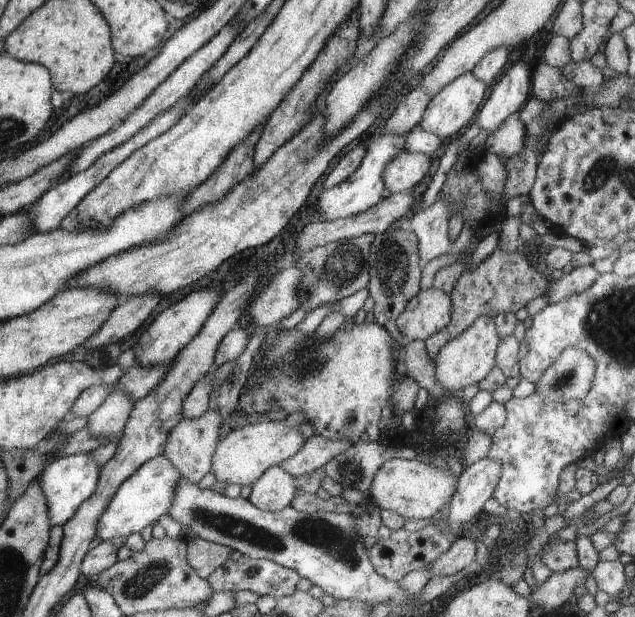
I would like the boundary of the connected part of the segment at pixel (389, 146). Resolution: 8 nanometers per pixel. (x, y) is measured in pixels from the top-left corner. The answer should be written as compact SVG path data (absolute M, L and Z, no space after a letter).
M392 133L387 136L375 138L372 136L368 142L367 149L359 168L351 176L348 176L342 183L332 186L330 189L323 189L319 194L317 201L317 210L319 210L319 220L334 221L352 217L366 210L369 207L379 204L382 199L381 194L385 189L382 174L385 166L393 160L401 151L404 150L404 144L408 133Z

